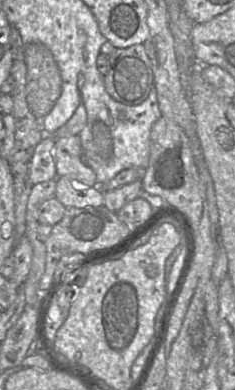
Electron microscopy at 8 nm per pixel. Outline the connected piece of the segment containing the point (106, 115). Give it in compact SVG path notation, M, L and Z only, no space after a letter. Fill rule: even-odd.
M80 75L77 81L78 95L71 95L76 105L78 99L85 104L87 123L79 133L82 147L82 161L96 174L97 184L104 184L119 172L137 168L145 170L150 156L150 135L153 124L161 117L156 90L151 90L140 105L128 106L114 100L105 90L104 80L90 82L88 76Z

